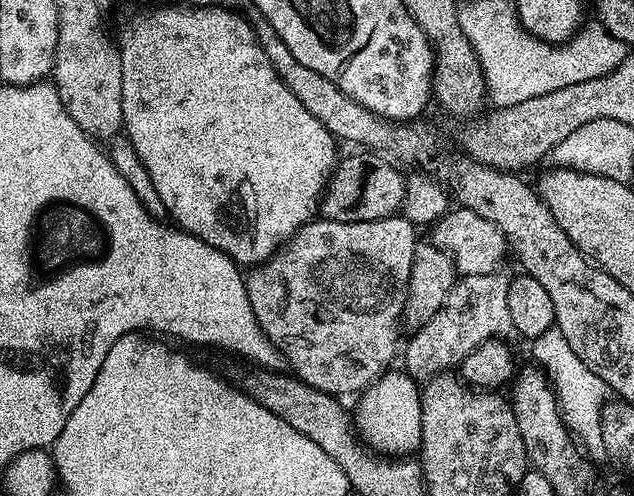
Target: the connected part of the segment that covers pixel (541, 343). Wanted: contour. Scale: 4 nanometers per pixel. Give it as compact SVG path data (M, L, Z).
M556 326L547 329L539 338L533 340L530 348L536 359L534 361L549 377L550 385L561 408L562 420L594 461L604 461L606 448L602 436L601 412L611 394L606 383L587 368L587 364L575 354L575 350L568 345L567 338L563 337Z

